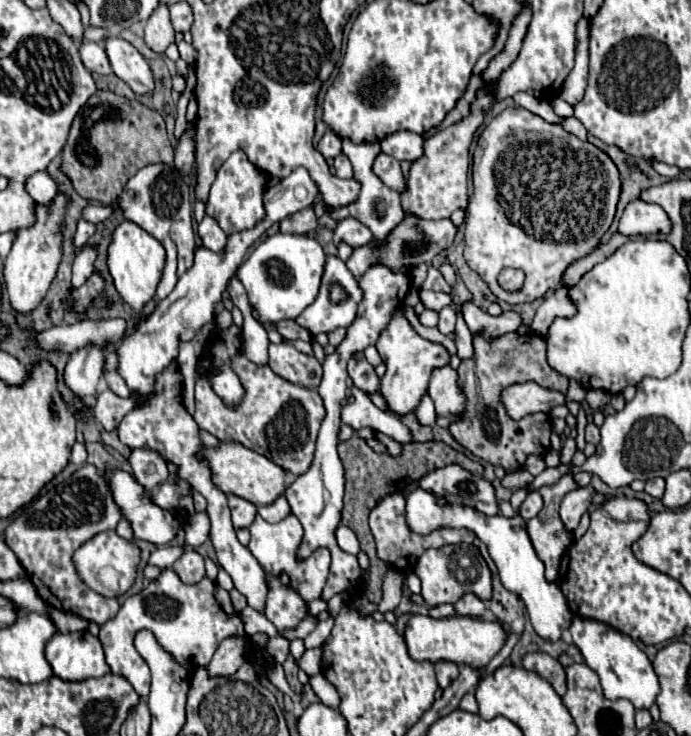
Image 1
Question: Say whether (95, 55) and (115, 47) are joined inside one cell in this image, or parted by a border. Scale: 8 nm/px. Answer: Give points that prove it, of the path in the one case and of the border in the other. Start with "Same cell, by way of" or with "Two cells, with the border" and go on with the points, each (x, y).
Two cells, with the border (104, 46), (106, 49), (107, 57), (109, 58), (111, 64), (111, 69), (113, 70), (113, 76)

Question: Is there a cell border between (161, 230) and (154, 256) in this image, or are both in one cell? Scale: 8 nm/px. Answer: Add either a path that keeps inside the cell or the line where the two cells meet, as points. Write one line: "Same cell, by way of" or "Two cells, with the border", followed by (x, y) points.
Two cells, with the border (127, 221), (138, 224), (148, 234), (154, 236), (164, 246), (166, 251), (165, 268), (162, 279), (158, 284), (156, 295), (137, 314)

